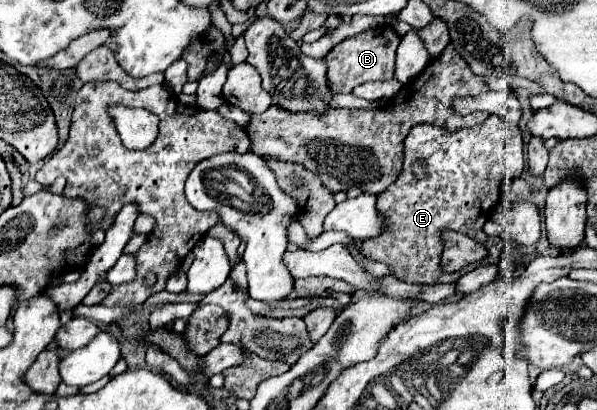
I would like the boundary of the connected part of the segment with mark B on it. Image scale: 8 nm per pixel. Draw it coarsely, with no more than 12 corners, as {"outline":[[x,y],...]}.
{"outline":[[381,25],[325,57],[333,93],[391,81],[397,33]]}

